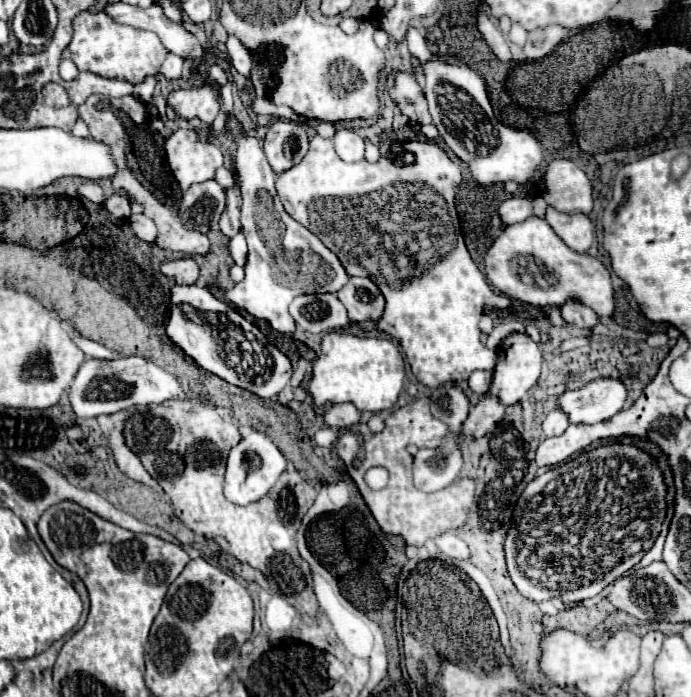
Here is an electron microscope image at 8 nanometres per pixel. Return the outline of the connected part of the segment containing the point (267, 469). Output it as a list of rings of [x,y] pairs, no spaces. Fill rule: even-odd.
[[[255,433],[253,439],[249,437],[247,441],[253,443],[253,445],[249,447],[249,455],[259,455],[257,461],[243,461],[243,459],[235,457],[233,453],[231,453],[229,459],[227,459],[229,469],[225,471],[225,481],[227,481],[229,485],[233,485],[233,487],[231,487],[229,493],[225,493],[225,497],[227,497],[231,503],[235,503],[235,505],[249,505],[249,503],[253,503],[253,501],[259,501],[259,499],[275,485],[277,477],[279,477],[279,475],[285,471],[285,467],[287,467],[285,455],[277,449],[277,445],[275,445],[273,441],[269,441],[269,437],[263,437],[261,433]]]

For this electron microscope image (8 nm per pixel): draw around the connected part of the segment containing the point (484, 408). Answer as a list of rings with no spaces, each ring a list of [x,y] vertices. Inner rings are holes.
[[[485,395],[477,405],[471,407],[465,419],[465,431],[461,433],[463,439],[479,439],[495,429],[495,423],[503,419],[505,405],[499,403],[493,395]]]

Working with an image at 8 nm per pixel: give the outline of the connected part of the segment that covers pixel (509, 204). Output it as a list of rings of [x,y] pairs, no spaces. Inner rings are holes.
[[[511,197],[511,199],[505,199],[499,205],[499,219],[501,219],[503,225],[521,223],[521,221],[529,219],[531,215],[533,215],[533,211],[531,211],[531,199]]]

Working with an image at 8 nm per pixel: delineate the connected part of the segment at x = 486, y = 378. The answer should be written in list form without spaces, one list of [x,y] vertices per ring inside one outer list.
[[[475,371],[471,373],[469,377],[469,387],[475,391],[475,393],[487,393],[489,387],[491,387],[491,379],[493,379],[493,373],[491,371]]]

